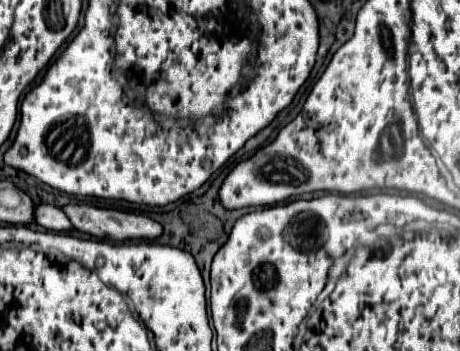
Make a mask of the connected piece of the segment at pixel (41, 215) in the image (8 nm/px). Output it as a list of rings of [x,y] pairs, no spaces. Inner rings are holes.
[[[47,203],[35,205],[33,207],[33,219],[35,219],[37,225],[41,225],[49,231],[69,231],[69,229],[73,229],[71,223],[67,221],[67,215],[55,205],[47,205]]]

